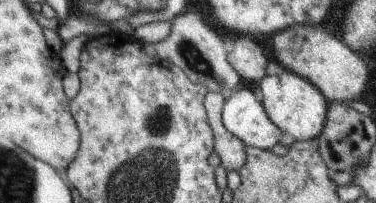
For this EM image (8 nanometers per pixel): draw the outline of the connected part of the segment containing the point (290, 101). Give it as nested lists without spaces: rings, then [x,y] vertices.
[[[284,70],[278,75],[266,75],[258,84],[259,95],[274,124],[295,141],[318,139],[329,114],[330,100],[309,79],[294,71]]]

